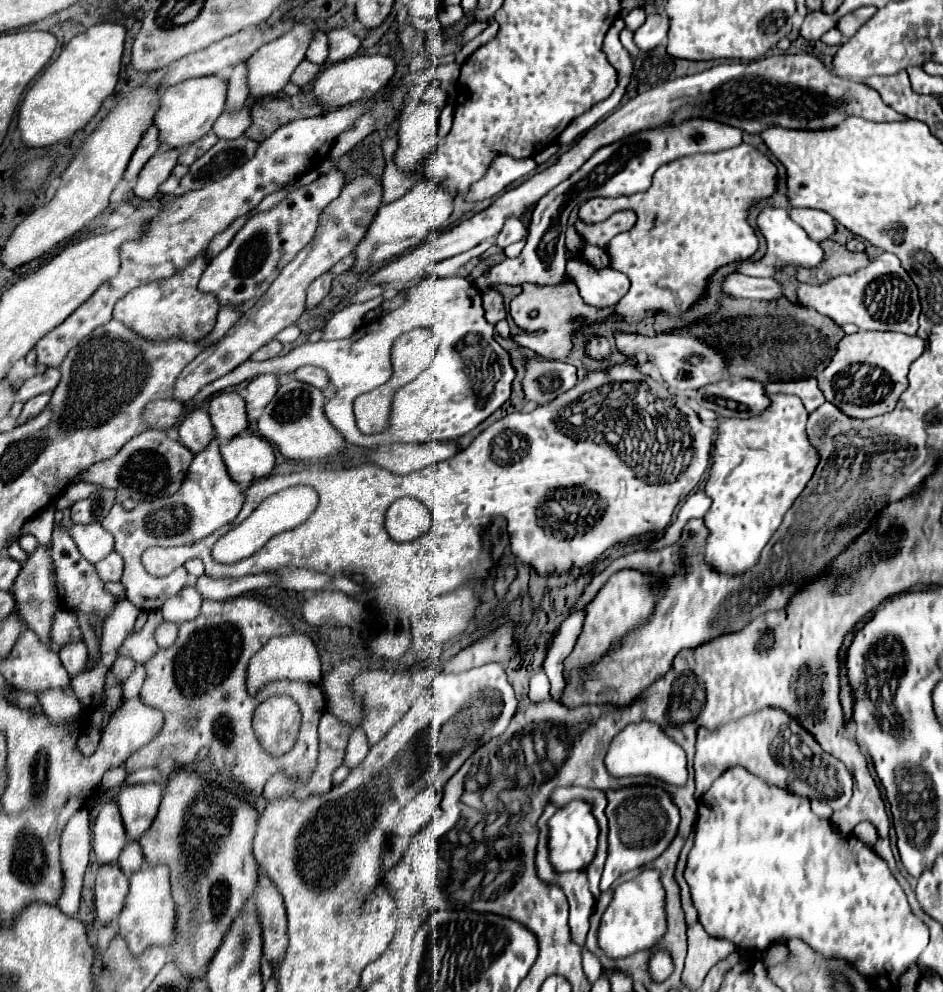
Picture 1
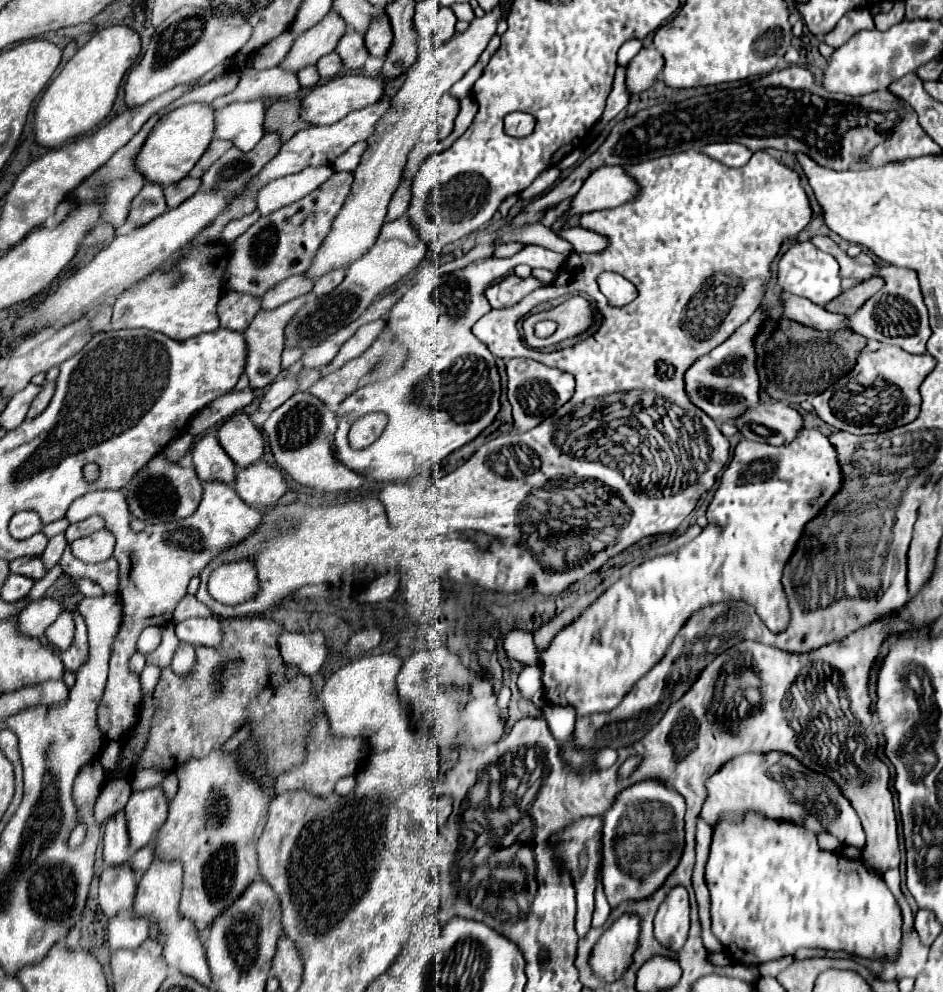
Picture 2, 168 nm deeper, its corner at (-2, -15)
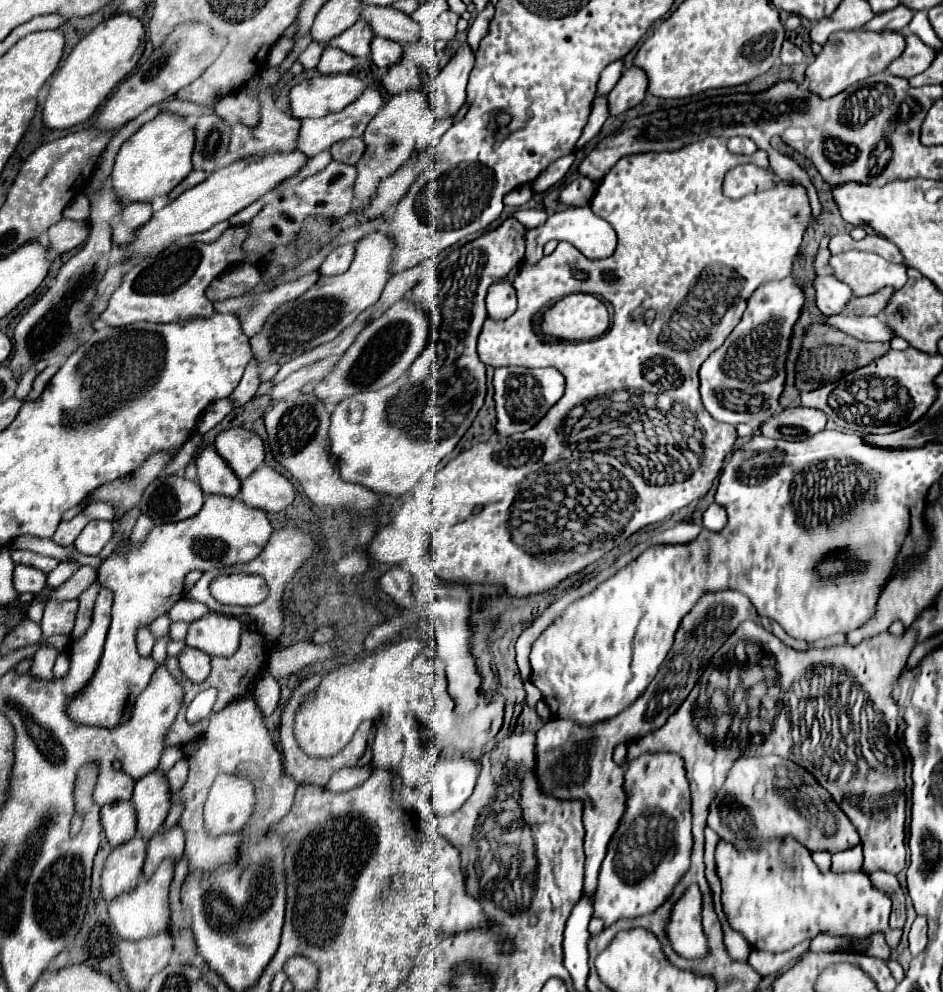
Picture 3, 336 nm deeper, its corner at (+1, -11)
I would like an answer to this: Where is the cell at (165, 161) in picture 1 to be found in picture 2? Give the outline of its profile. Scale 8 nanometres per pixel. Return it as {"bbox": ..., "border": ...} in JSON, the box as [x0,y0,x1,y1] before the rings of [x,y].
{"bbox":[128,182,166,224],"border":[[[146,182],[144,188],[138,192],[138,196],[132,200],[128,220],[134,224],[146,224],[166,212],[166,200],[164,192],[158,184]]]}

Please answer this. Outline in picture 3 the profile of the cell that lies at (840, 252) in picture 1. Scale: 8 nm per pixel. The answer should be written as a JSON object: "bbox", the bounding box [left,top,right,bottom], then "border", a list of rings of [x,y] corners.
{"bbox":[847,288,893,316],"border":[[[883,288],[883,292],[877,292],[875,296],[865,296],[865,298],[851,298],[851,304],[847,304],[847,314],[853,316],[879,316],[885,306],[889,304],[893,296],[893,288]]]}

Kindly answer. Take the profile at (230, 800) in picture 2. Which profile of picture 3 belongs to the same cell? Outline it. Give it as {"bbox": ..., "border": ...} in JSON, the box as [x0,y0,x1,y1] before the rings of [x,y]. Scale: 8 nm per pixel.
{"bbox":[173,697,299,872],"border":[[[252,697],[235,700],[221,712],[211,714],[211,724],[207,732],[201,736],[201,744],[197,752],[189,756],[189,778],[185,786],[173,796],[173,802],[177,800],[185,802],[185,810],[179,818],[179,824],[185,830],[185,838],[187,838],[185,856],[189,858],[189,870],[195,870],[195,872],[213,872],[213,868],[217,866],[231,864],[241,852],[243,834],[211,836],[203,824],[203,804],[207,800],[207,794],[215,776],[221,772],[237,772],[239,776],[247,776],[255,784],[257,808],[249,824],[251,834],[261,834],[269,830],[291,810],[299,784],[283,772],[281,754],[277,752],[267,732],[263,714]]]}

